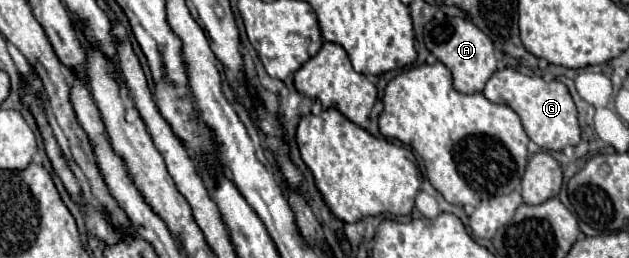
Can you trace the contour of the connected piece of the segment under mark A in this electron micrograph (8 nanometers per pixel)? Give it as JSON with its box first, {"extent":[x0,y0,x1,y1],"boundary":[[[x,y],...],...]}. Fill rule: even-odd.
{"extent":[424,17,496,93],"boundary":[[[452,17],[444,21],[432,19],[424,25],[424,43],[430,53],[436,55],[440,63],[444,63],[454,77],[454,89],[460,93],[480,93],[486,81],[496,71],[496,55],[494,45],[476,25],[462,17]]]}

